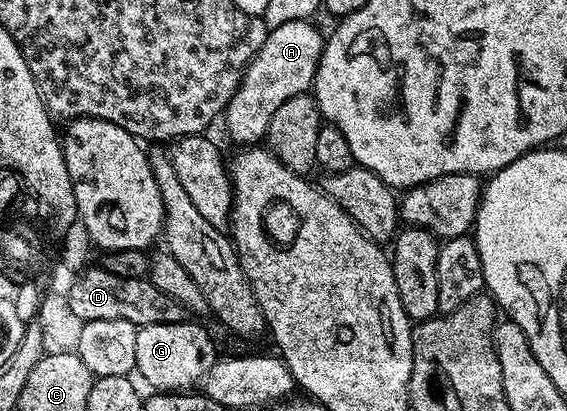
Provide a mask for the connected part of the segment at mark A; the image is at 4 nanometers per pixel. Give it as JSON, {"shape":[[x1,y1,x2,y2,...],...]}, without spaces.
{"shape":[[291,20,287,24,272,27,256,56,246,66,241,75,241,83,231,96,229,106,225,109,223,123,237,144,257,144,269,133,271,116,291,96,306,93,315,80,315,72,319,68,321,53,325,47,323,34,313,27,309,20]]}

